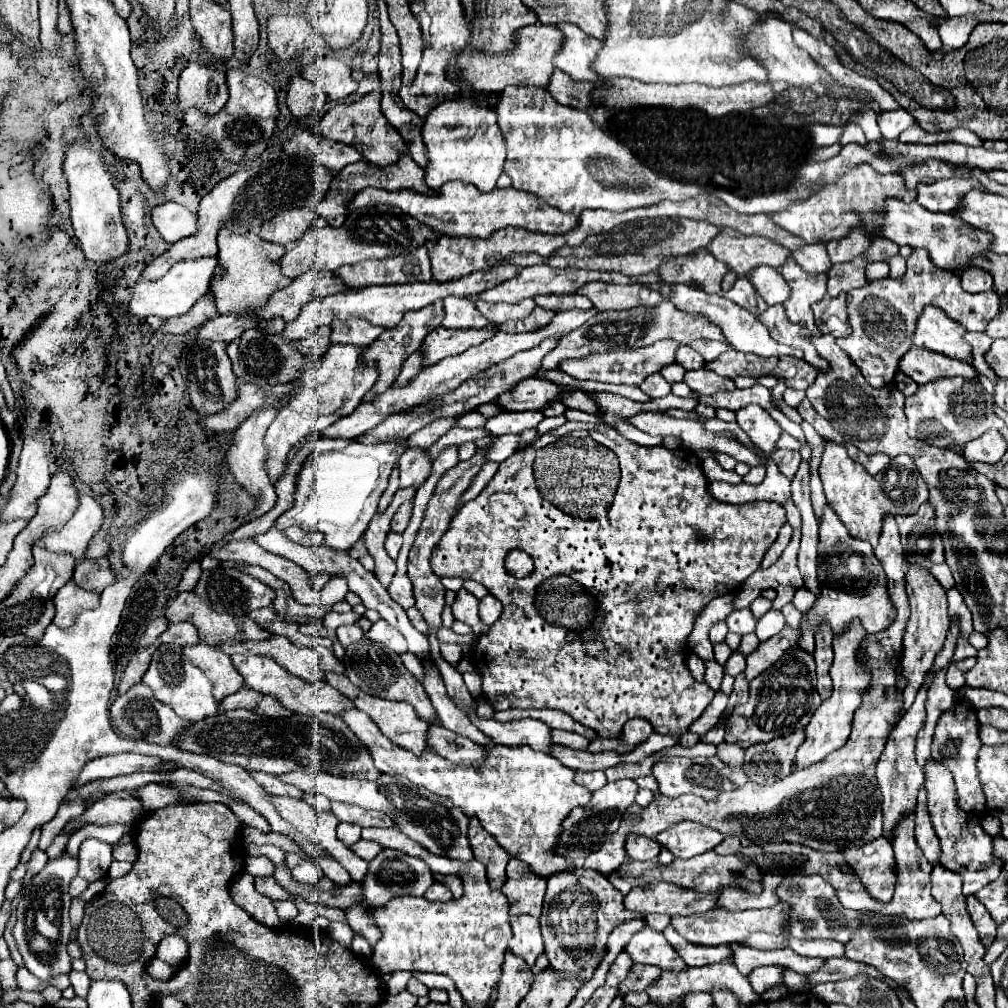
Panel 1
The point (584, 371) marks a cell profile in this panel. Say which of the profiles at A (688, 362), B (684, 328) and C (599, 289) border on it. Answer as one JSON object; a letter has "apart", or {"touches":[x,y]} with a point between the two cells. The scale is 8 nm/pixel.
{"A":{"touches":[676,353]},"B":{"touches":[619,349]},"C":"apart"}

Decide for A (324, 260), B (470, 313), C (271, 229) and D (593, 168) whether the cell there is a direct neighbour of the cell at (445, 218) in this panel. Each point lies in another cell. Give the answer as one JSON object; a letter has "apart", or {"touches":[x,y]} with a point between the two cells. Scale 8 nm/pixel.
{"A":{"touches":[431,228]},"B":"apart","C":"apart","D":{"touches":[545,201]}}

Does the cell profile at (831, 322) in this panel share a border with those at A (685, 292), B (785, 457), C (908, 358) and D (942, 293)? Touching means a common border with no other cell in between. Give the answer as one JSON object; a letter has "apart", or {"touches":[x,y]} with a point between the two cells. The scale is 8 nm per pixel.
{"A":"apart","B":"apart","C":"apart","D":{"touches":[848,320]}}

